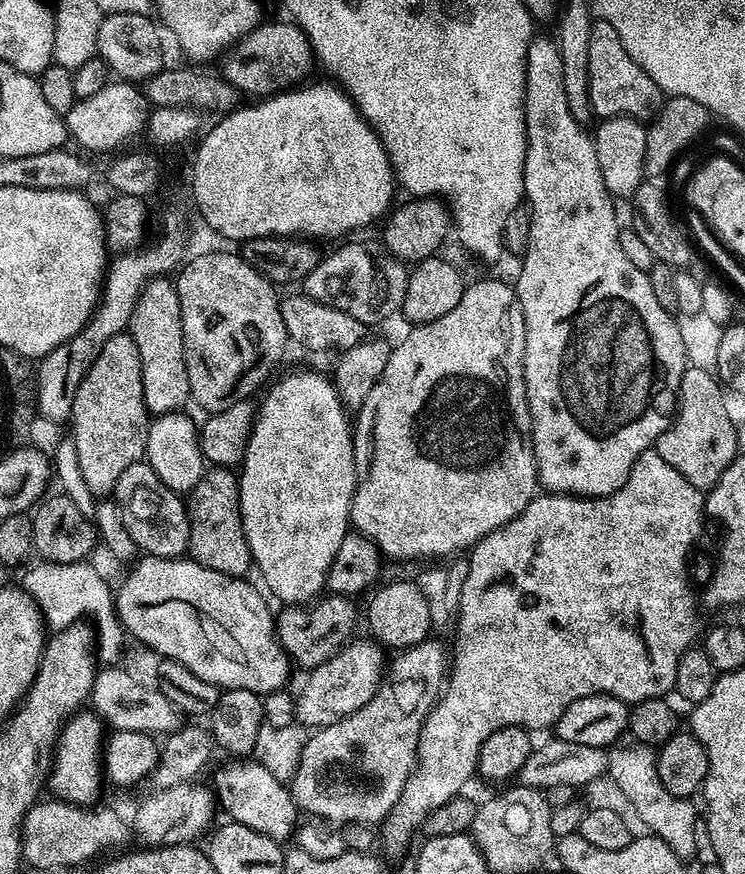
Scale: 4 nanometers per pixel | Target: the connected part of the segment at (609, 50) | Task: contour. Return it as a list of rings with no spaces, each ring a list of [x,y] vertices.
[[[596,18],[590,30],[590,64],[588,66],[588,97],[592,107],[592,115],[609,120],[615,116],[629,116],[634,120],[648,122],[659,113],[666,103],[665,93],[646,74],[630,54],[626,54],[626,46],[622,46],[622,38],[618,38],[618,30],[610,26],[610,22]]]

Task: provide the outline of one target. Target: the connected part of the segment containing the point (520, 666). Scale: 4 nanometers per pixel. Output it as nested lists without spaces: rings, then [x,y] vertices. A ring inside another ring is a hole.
[[[649,450],[642,453],[630,470],[630,478],[626,478],[626,482],[614,494],[609,496],[594,496],[585,498],[582,496],[565,496],[563,494],[537,494],[532,497],[532,500],[526,506],[526,510],[522,514],[518,514],[518,518],[514,518],[506,526],[502,526],[498,530],[494,530],[486,538],[482,538],[473,548],[470,549],[470,555],[467,557],[468,573],[466,574],[466,583],[462,586],[462,598],[460,599],[460,607],[458,615],[460,621],[456,624],[456,649],[453,647],[450,652],[450,667],[448,669],[448,678],[444,685],[444,691],[441,692],[439,700],[436,701],[432,711],[429,712],[426,722],[422,726],[422,734],[418,738],[418,750],[416,751],[416,768],[410,774],[410,778],[406,782],[406,786],[402,792],[402,798],[398,798],[398,802],[394,806],[394,810],[390,810],[390,814],[382,822],[384,828],[384,840],[392,848],[400,848],[412,836],[412,831],[419,829],[423,820],[432,810],[436,810],[438,806],[443,806],[451,799],[459,797],[464,787],[468,784],[468,779],[471,776],[477,775],[476,763],[478,762],[478,754],[482,750],[482,742],[486,742],[486,738],[490,738],[490,734],[494,734],[494,730],[502,730],[502,726],[518,726],[519,728],[527,728],[535,730],[535,728],[551,729],[558,722],[558,718],[562,718],[562,714],[566,710],[566,706],[570,706],[570,702],[578,702],[578,698],[586,698],[594,694],[603,694],[604,696],[613,696],[619,700],[623,700],[629,706],[636,705],[644,699],[658,699],[667,697],[669,693],[675,689],[676,675],[678,674],[678,662],[682,658],[682,654],[687,648],[693,647],[697,643],[696,631],[700,628],[700,616],[696,613],[696,600],[692,597],[692,584],[688,581],[688,555],[692,552],[692,543],[700,536],[700,531],[704,528],[704,520],[706,521],[706,513],[704,511],[705,493],[701,489],[696,488],[690,482],[686,482],[686,478],[682,478],[682,474],[678,474],[678,470],[674,470],[674,466],[670,466],[670,462],[665,462],[664,459],[654,450]]]

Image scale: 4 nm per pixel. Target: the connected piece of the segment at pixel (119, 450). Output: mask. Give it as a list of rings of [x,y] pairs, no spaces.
[[[122,331],[114,338],[110,338],[110,342],[106,342],[106,346],[102,346],[102,351],[98,354],[98,358],[94,358],[90,370],[86,370],[86,378],[82,378],[82,382],[78,386],[78,394],[74,394],[74,406],[72,407],[72,415],[70,417],[70,424],[73,424],[70,436],[74,440],[74,445],[77,446],[78,452],[78,476],[79,479],[84,479],[85,486],[96,495],[96,498],[107,497],[113,491],[122,472],[131,464],[139,464],[145,459],[149,423],[150,413],[142,394],[142,358],[138,358],[138,346],[134,346],[134,338],[127,331]]]

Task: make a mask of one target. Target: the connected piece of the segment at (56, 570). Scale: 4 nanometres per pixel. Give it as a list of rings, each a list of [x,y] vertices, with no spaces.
[[[79,560],[69,564],[49,564],[36,562],[36,565],[24,576],[22,587],[31,594],[34,602],[44,615],[44,623],[53,633],[62,631],[66,626],[79,624],[87,618],[96,630],[98,660],[104,666],[116,666],[121,663],[126,633],[116,617],[116,602],[113,589],[108,589],[104,576],[92,565],[92,562]]]

